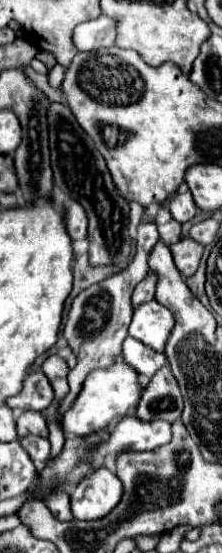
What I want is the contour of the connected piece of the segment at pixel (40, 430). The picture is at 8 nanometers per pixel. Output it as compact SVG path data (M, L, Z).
M22 412L16 420L18 424L18 436L24 438L28 434L36 434L36 436L48 436L48 424L46 418L40 412Z

